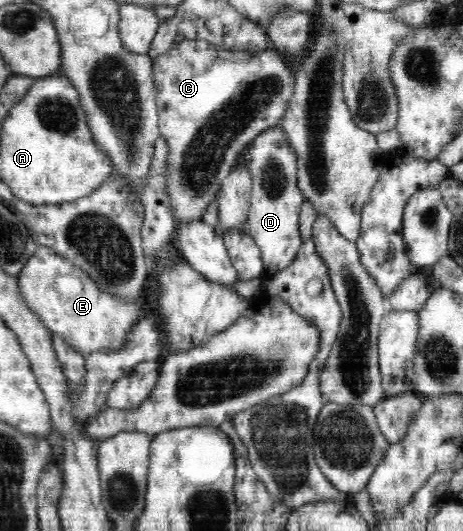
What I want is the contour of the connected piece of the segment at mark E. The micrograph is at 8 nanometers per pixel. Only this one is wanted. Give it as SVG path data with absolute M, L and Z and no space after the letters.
M38 246L16 280L22 301L39 316L41 323L51 332L62 335L82 354L120 350L126 344L128 333L144 317L143 297L125 303L124 299L101 291L85 271L47 246Z

